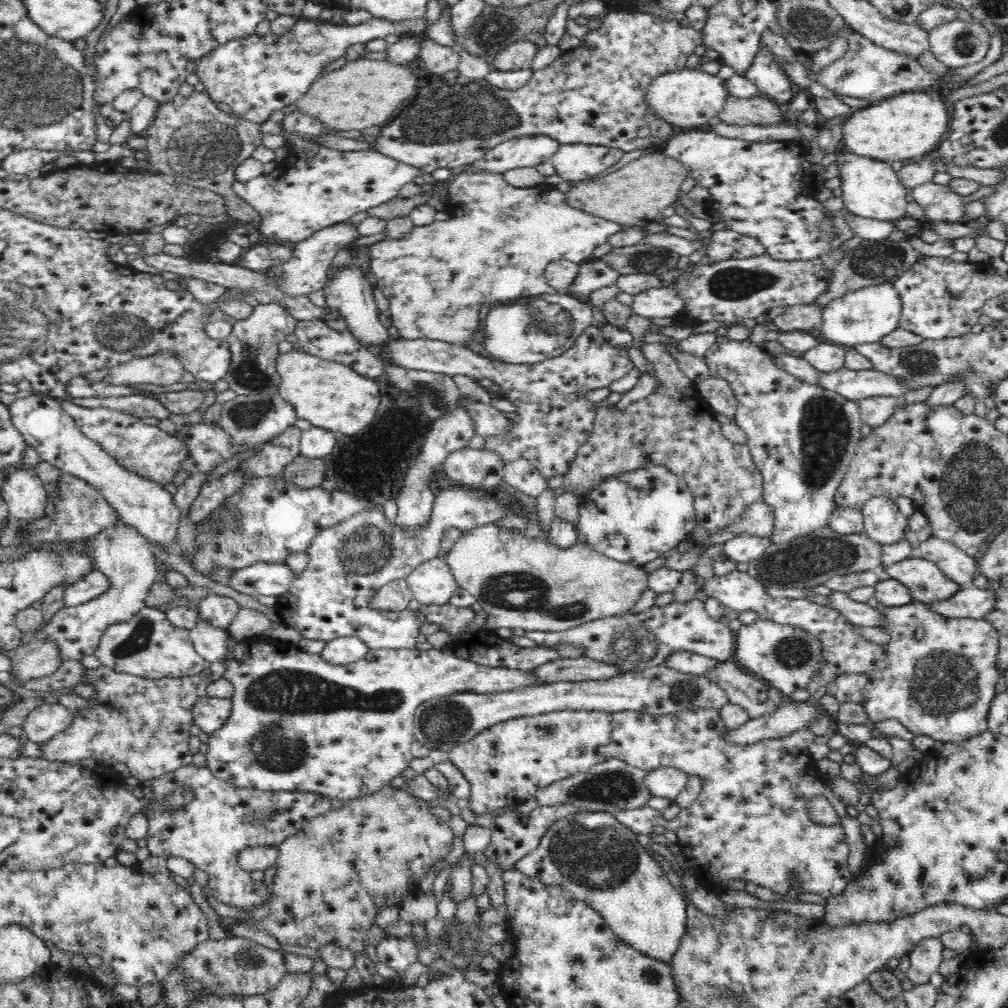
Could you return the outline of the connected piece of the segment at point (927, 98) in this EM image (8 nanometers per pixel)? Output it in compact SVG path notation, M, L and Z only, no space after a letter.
M922 90L897 93L874 105L858 109L843 127L841 147L859 156L878 158L888 163L911 160L931 152L941 143L942 134L948 132L950 105L936 94Z

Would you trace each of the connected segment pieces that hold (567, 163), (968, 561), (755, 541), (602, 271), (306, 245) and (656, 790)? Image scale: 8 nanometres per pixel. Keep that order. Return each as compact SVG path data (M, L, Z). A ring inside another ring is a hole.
M584 143L559 144L550 160L556 174L567 181L583 181L618 163L625 152L616 147Z
M933 535L920 544L921 556L938 565L942 572L960 587L970 585L978 573L977 562L957 546Z
M736 535L723 544L723 555L730 560L748 564L760 558L772 543L770 537Z
M599 259L586 260L578 265L578 274L574 277L570 286L566 290L562 290L567 291L568 295L590 296L596 290L614 285L616 279L620 276Z
M347 221L336 222L336 224L327 226L318 232L315 232L310 238L299 242L293 247L293 253L288 262L283 262L278 269L281 270L282 284L278 287L286 294L292 296L297 294L310 294L326 286L328 276L328 266L331 266L335 254L346 245L352 244L360 237L356 224L350 224Z
M663 766L647 769L643 785L651 796L675 800L689 778L678 768Z

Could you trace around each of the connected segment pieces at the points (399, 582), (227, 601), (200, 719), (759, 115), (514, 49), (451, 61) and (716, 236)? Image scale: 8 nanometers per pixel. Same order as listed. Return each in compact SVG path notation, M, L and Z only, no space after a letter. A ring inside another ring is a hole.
M397 578L383 584L373 595L367 598L367 607L379 612L398 613L408 611L408 603L412 598L405 579Z
M211 593L198 601L200 615L214 626L227 630L229 622L238 614L240 606L230 596Z
M208 695L201 696L197 698L191 708L193 724L196 724L202 732L210 734L226 722L231 708L231 699Z
M728 95L717 116L726 124L738 126L778 125L785 122L784 110L785 108L766 97L738 98Z
M526 39L513 42L493 58L492 66L496 71L530 69L538 48L538 45Z
M426 39L419 54L420 64L433 76L442 76L459 67L460 55L451 47Z
M728 228L713 232L709 240L706 256L712 262L767 254L766 247L764 247L764 243L761 243L760 240Z

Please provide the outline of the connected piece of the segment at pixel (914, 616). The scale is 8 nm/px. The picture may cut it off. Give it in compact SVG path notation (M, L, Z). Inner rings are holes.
M913 600L904 606L897 607L885 607L879 605L878 609L884 613L886 626L884 626L883 629L890 636L890 642L884 645L884 647L886 647L886 653L888 653L888 668L878 670L878 672L870 672L870 674L840 676L840 678L832 682L832 684L828 684L827 693L834 696L834 698L836 698L841 704L861 704L866 709L869 723L872 725L888 718L895 718L906 726L906 728L908 728L913 734L924 733L932 735L934 740L948 742L958 739L958 741L961 741L962 739L967 739L980 731L986 730L987 726L985 725L985 718L987 717L989 706L991 705L994 695L997 693L997 685L1002 683L1002 673L998 672L995 667L995 656L1001 636L996 633L996 629L994 629L992 624L981 618L942 618L941 616L937 616L937 614L930 612L927 609L927 606L925 606L925 603L916 600Z

